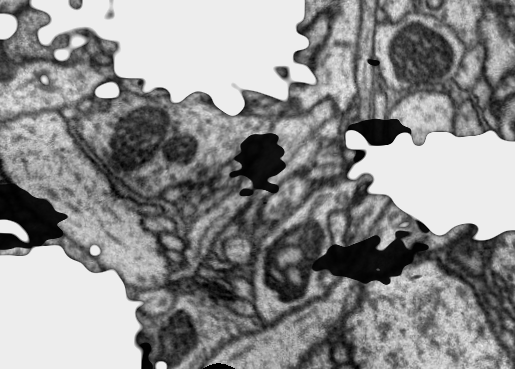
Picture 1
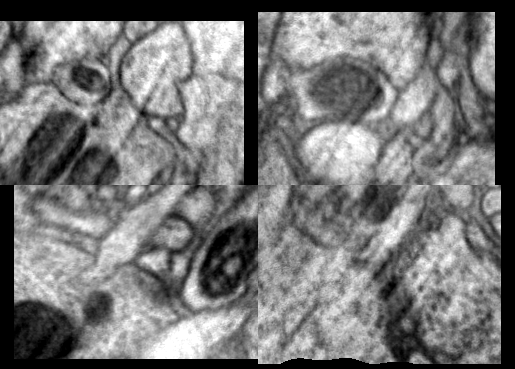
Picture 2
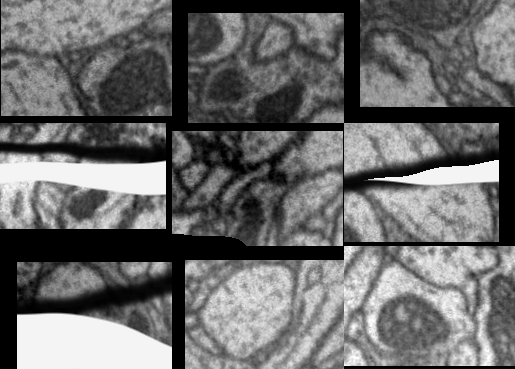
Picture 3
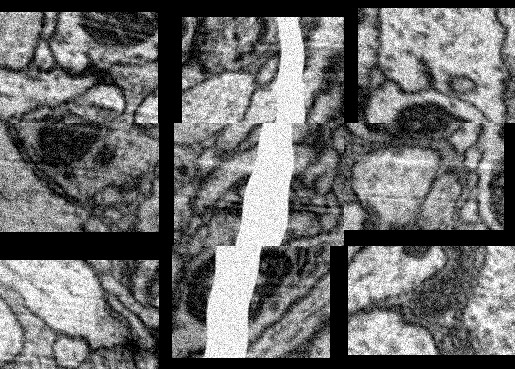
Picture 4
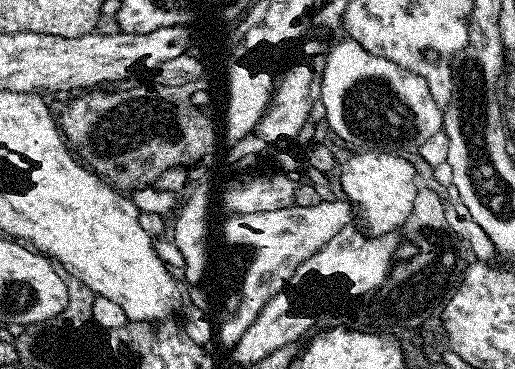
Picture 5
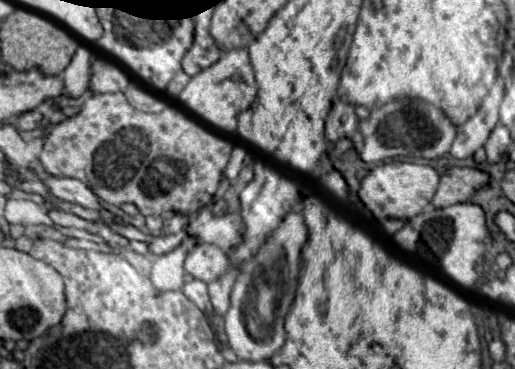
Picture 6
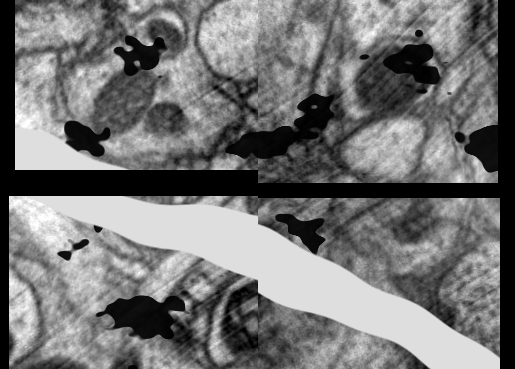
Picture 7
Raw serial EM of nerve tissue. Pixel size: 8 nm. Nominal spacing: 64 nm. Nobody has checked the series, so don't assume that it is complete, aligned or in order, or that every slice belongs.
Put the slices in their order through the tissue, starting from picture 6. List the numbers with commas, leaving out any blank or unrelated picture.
6, 2, 7, 1, 4, 5, 3

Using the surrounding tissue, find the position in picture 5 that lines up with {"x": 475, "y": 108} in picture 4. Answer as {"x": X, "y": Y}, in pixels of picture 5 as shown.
{"x": 425, "y": 87}

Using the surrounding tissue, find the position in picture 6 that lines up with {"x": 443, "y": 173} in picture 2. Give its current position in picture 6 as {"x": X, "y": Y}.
{"x": 496, "y": 198}

